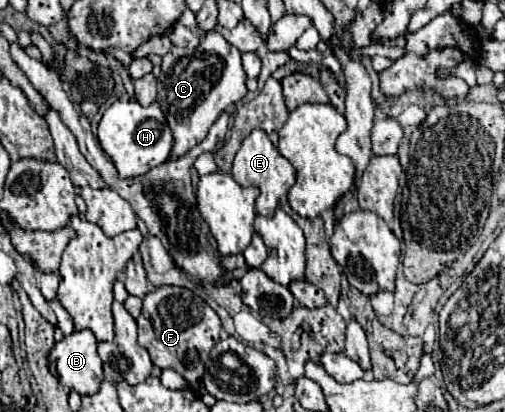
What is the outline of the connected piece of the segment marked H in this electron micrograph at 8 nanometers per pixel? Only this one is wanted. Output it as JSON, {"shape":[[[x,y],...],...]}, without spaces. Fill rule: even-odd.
{"shape":[[[123,99],[115,101],[103,113],[103,119],[99,121],[97,137],[103,151],[115,163],[119,177],[145,175],[153,167],[165,163],[173,149],[173,133],[157,103],[151,103],[149,107],[141,107],[137,101],[123,101]]]}

